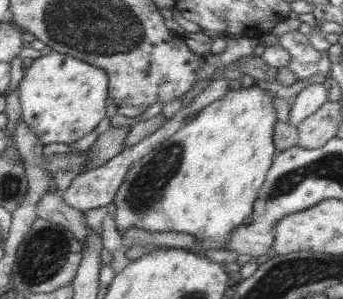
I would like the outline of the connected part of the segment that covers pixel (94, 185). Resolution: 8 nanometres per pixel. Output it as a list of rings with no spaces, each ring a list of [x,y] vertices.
[[[227,79],[213,80],[199,95],[197,95],[192,102],[188,105],[181,107],[175,112],[175,114],[167,119],[158,131],[152,133],[148,137],[145,137],[142,141],[135,143],[134,145],[124,148],[116,157],[112,157],[108,163],[92,171],[86,171],[84,173],[78,173],[77,176],[72,180],[72,183],[61,193],[61,198],[64,203],[70,204],[72,207],[85,212],[88,209],[98,209],[98,207],[106,207],[112,203],[115,193],[124,181],[125,175],[129,169],[142,157],[152,151],[159,143],[162,143],[166,138],[171,138],[182,126],[187,123],[184,121],[186,117],[193,116],[200,112],[204,106],[217,100],[220,96],[223,96],[229,90]]]

